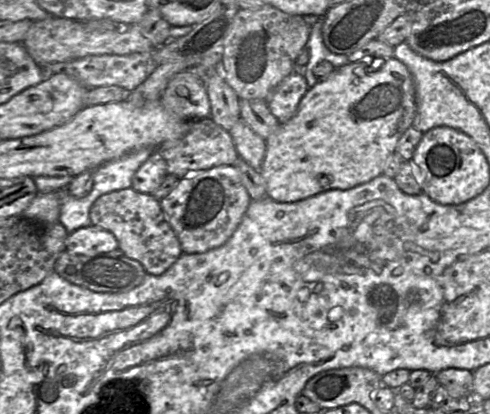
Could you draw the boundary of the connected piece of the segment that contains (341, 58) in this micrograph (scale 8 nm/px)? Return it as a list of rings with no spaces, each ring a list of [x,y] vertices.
[[[320,18],[311,28],[311,33],[306,44],[309,51],[309,61],[307,65],[301,69],[309,88],[313,87],[318,79],[313,74],[313,69],[319,63],[328,61],[335,68],[350,63],[348,55],[336,54],[331,52],[324,44],[322,37],[323,18]]]

